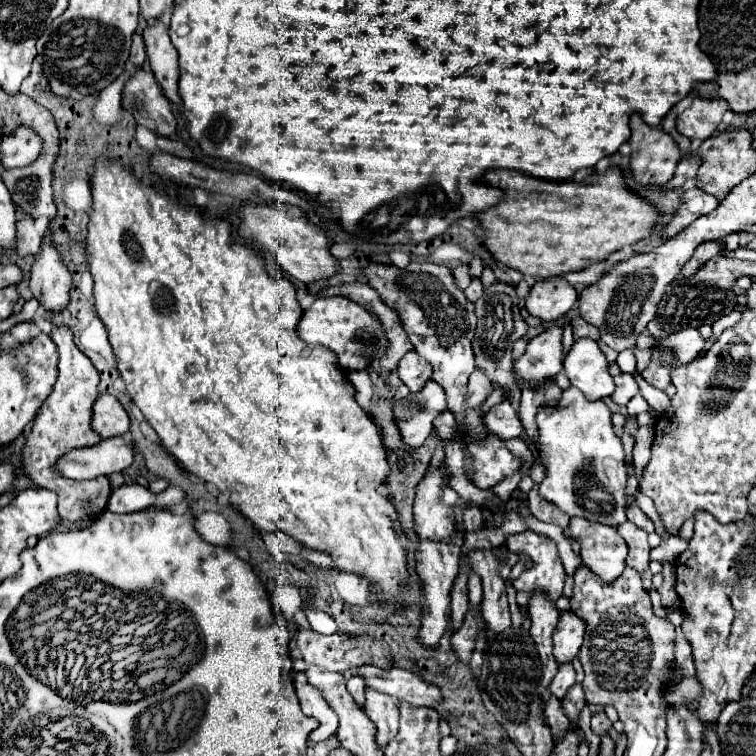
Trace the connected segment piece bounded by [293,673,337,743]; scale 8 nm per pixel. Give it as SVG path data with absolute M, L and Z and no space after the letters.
M295 673L293 685L295 685L295 693L297 693L297 697L299 697L301 711L303 711L305 715L309 715L309 717L319 719L319 723L321 723L321 725L309 735L309 739L311 739L313 743L317 743L317 741L325 741L327 737L335 735L335 731L337 731L337 715L335 715L335 711L327 705L323 693L307 683L305 673Z

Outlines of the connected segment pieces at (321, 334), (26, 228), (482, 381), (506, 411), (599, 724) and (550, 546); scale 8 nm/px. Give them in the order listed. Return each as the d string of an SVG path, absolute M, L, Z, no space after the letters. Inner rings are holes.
M317 297L305 311L297 325L297 333L303 341L313 345L325 345L335 351L341 369L365 369L369 363L377 363L387 349L387 339L381 321L361 305L345 297Z
M23 215L23 219L17 223L17 255L37 255L41 249L41 235L35 229L35 223L31 217Z
M475 371L469 379L469 387L467 387L467 407L479 407L481 399L485 399L485 395L489 393L489 377L483 371Z
M503 401L497 407L493 407L485 415L485 423L501 439L515 439L515 437L521 437L521 433L523 433L519 415L517 415L517 411L513 409L513 405L509 401Z
M597 709L597 711L593 713L593 717L591 717L591 731L603 737L605 733L607 734L609 727L611 727L611 721L607 719L605 711L603 711L603 709Z
M523 531L523 535L511 535L511 553L521 553L531 559L531 567L513 581L515 591L541 591L543 595L547 593L551 601L557 601L561 597L563 583L565 583L565 571L563 571L555 541L535 531Z

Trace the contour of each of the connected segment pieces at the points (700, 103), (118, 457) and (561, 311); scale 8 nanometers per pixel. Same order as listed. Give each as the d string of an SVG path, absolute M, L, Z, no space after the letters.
M695 97L693 105L685 109L677 119L677 131L689 139L705 141L711 137L721 123L723 113L727 111L727 103L723 99L701 99Z
M123 437L103 439L103 443L87 449L75 449L63 455L55 469L69 479L95 479L123 471L133 463L135 447L125 443Z
M555 277L555 279L539 281L531 289L525 307L529 315L553 323L559 317L563 317L575 305L575 301L577 301L575 289L567 281Z

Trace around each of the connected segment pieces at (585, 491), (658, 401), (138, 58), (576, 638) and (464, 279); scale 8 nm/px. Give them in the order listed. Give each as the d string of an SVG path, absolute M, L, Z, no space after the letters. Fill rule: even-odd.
M569 387L563 391L557 407L539 409L537 431L547 463L547 477L539 485L539 495L569 517L585 517L609 527L625 523L625 453L621 439L613 433L607 405L603 401L589 401L579 389Z
M640 373L635 374L635 380L639 386L640 393L654 411L663 414L670 408L671 400L664 391L648 384Z
M133 35L133 45L131 45L131 63L139 69L139 67L143 67L145 65L145 59L147 59L147 55L145 55L145 43L143 43L143 37L141 35Z
M561 613L553 633L553 657L557 663L571 663L579 655L585 623L575 613Z
M463 263L463 265L455 267L451 273L455 275L455 283L457 283L457 287L459 287L461 291L465 291L465 289L467 289L467 285L471 283L471 277L469 277L469 267L467 267L467 263Z

